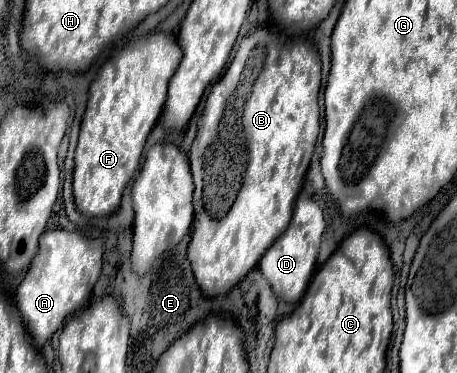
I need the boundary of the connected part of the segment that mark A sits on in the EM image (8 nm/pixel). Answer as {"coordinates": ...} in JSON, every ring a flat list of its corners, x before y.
{"coordinates":[[48,230,40,236,40,250,34,256,24,280,16,290,16,304,20,316,34,338,38,348,64,324,64,320,82,310,92,294,92,288,100,276,104,254,104,240,82,236,80,232]]}

